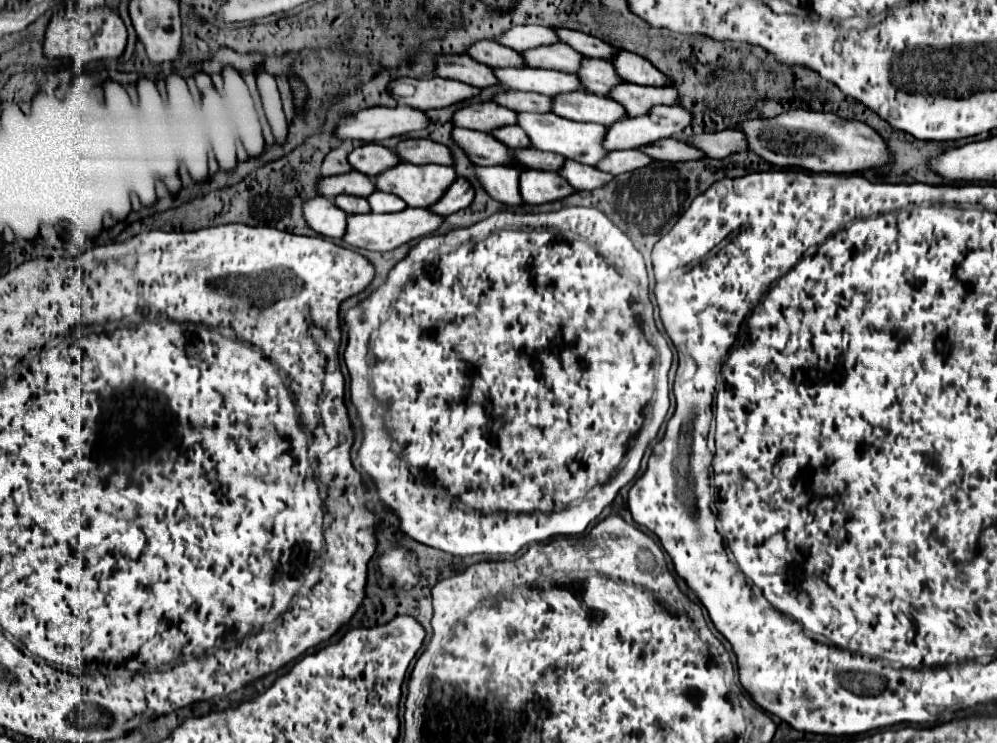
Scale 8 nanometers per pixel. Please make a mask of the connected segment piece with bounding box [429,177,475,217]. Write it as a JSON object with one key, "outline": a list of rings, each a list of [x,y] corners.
{"outline":[[[459,177],[459,179],[449,187],[449,191],[441,197],[441,201],[435,203],[435,207],[429,207],[429,209],[435,211],[435,213],[439,213],[439,215],[445,215],[445,217],[447,217],[447,215],[451,215],[451,213],[455,213],[455,211],[465,209],[467,205],[471,205],[473,197],[475,197],[473,185],[471,185],[465,177]]]}

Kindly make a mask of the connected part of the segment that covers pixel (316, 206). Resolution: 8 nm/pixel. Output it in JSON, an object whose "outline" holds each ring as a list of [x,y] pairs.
{"outline":[[[317,197],[311,199],[303,205],[303,217],[309,223],[311,229],[317,233],[331,237],[331,239],[341,239],[347,229],[347,213],[339,209],[331,199]]]}

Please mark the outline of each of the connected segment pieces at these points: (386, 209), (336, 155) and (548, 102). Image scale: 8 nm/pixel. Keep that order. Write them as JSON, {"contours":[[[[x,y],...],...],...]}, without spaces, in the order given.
{"contours":[[[[375,191],[367,199],[371,203],[373,213],[397,213],[407,207],[407,203],[401,197],[391,195],[391,193],[383,193],[383,191]]],[[[343,141],[341,147],[333,149],[333,151],[325,157],[323,167],[321,167],[321,173],[323,173],[325,177],[329,177],[329,175],[343,175],[343,173],[353,171],[353,167],[351,167],[349,161],[347,161],[347,155],[349,155],[351,151],[353,151],[353,143],[351,143],[351,141]]],[[[511,91],[511,93],[501,93],[495,97],[495,103],[513,109],[517,113],[521,111],[531,111],[531,113],[551,113],[553,111],[553,99],[547,95],[539,95],[539,93],[519,93],[519,91]]]]}

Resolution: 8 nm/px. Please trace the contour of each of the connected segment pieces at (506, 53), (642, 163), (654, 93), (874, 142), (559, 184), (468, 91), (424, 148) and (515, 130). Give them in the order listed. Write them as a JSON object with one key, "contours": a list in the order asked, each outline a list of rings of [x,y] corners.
{"contours":[[[[479,41],[479,43],[471,45],[469,55],[475,61],[491,65],[491,67],[527,67],[521,53],[517,53],[505,45],[493,43],[493,41]]],[[[633,149],[633,151],[611,151],[611,157],[607,157],[607,161],[601,161],[597,167],[611,175],[621,175],[621,173],[631,173],[635,169],[643,169],[651,163],[653,159],[647,153]]],[[[633,83],[617,85],[611,91],[611,97],[625,105],[631,117],[647,115],[655,105],[679,105],[679,93],[673,87],[643,87]]],[[[787,111],[773,119],[755,119],[741,123],[739,129],[747,133],[747,141],[751,141],[751,151],[765,161],[777,167],[801,167],[813,173],[861,173],[867,169],[879,169],[889,165],[891,151],[883,137],[861,121],[841,119],[833,113],[817,113],[817,111]]],[[[535,169],[521,171],[519,181],[521,181],[521,195],[525,203],[531,205],[559,201],[577,193],[577,189],[573,189],[559,173],[551,171],[535,171]]],[[[397,79],[389,85],[397,103],[413,105],[415,109],[441,109],[467,99],[473,99],[481,93],[481,89],[471,87],[453,79]]],[[[407,139],[407,141],[397,145],[395,153],[403,161],[415,163],[415,165],[427,165],[427,163],[453,165],[451,149],[441,145],[441,143],[433,143],[429,139]]],[[[519,125],[495,129],[495,133],[491,133],[491,135],[493,135],[495,139],[507,143],[509,149],[527,149],[527,147],[531,147],[531,141],[529,141],[527,133],[525,133]]]]}

